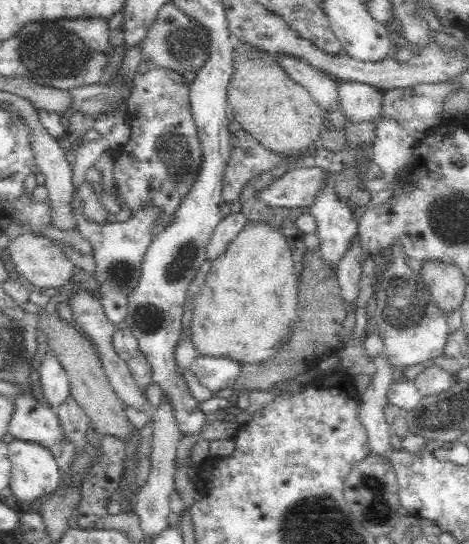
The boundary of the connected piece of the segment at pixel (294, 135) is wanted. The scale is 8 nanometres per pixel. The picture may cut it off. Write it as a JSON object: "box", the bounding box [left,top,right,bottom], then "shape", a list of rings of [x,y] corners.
{"box":[226,41,327,153],"shape":[[[240,41],[233,43],[232,54],[233,72],[226,107],[230,118],[241,124],[242,131],[271,151],[283,153],[301,151],[317,143],[320,130],[327,123],[327,115],[310,93],[289,76],[281,66],[280,57]]]}

